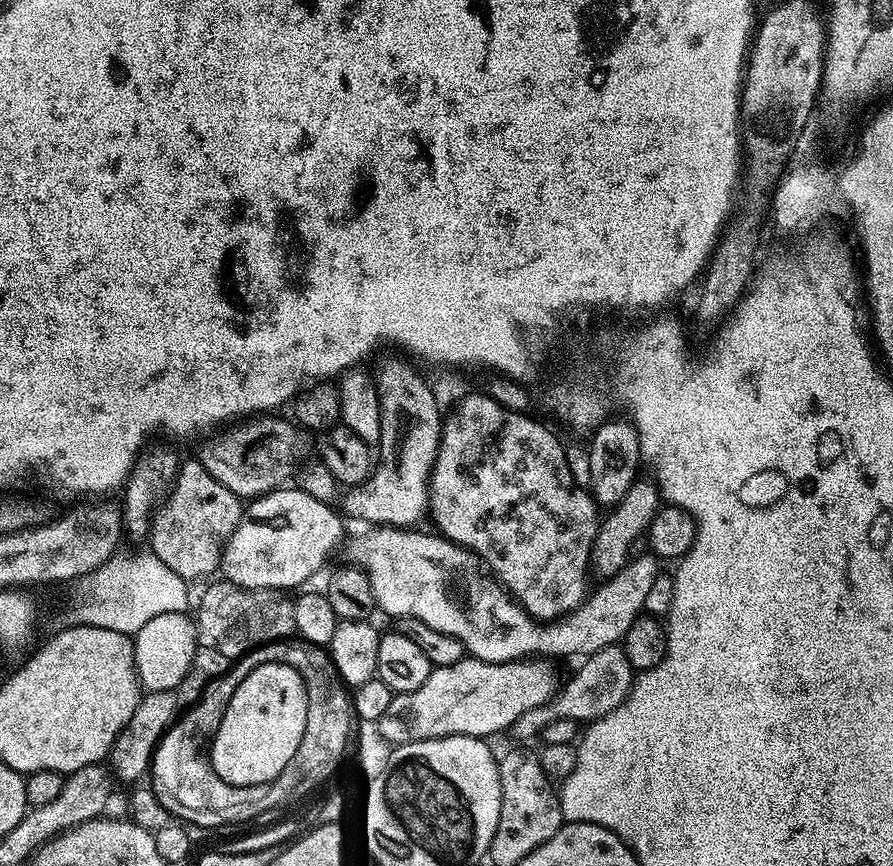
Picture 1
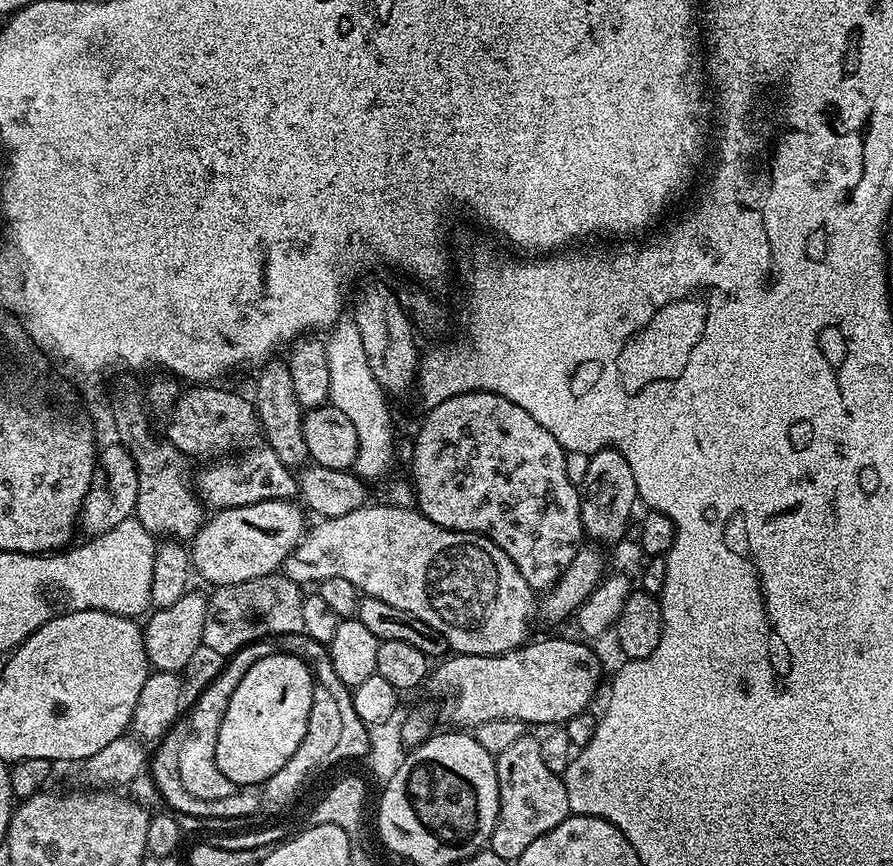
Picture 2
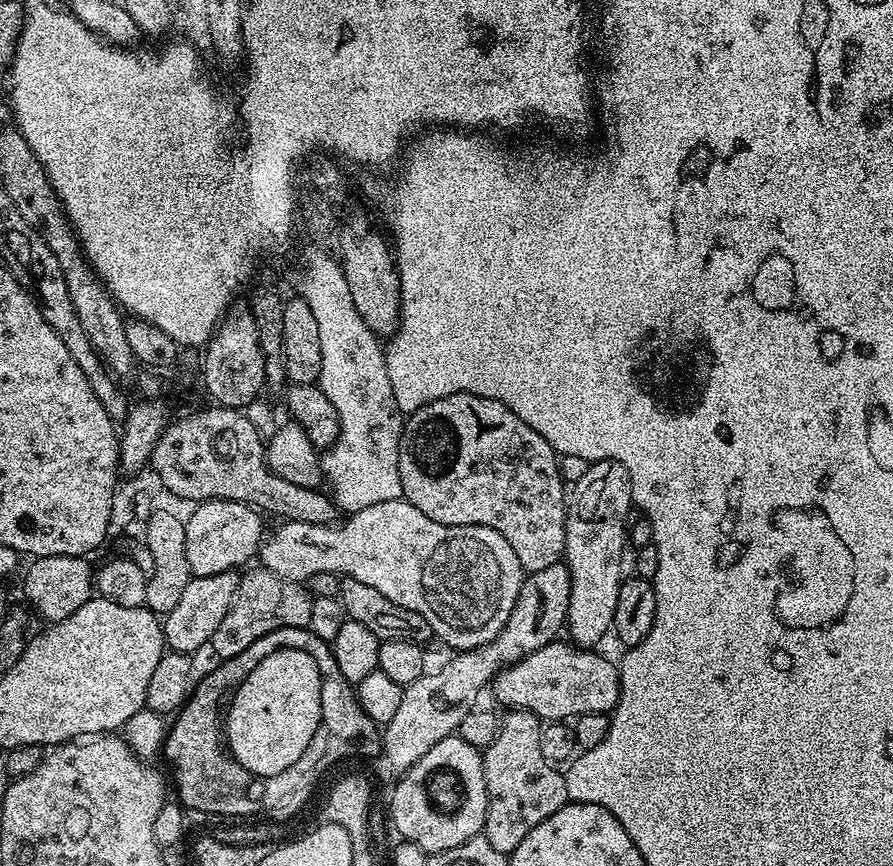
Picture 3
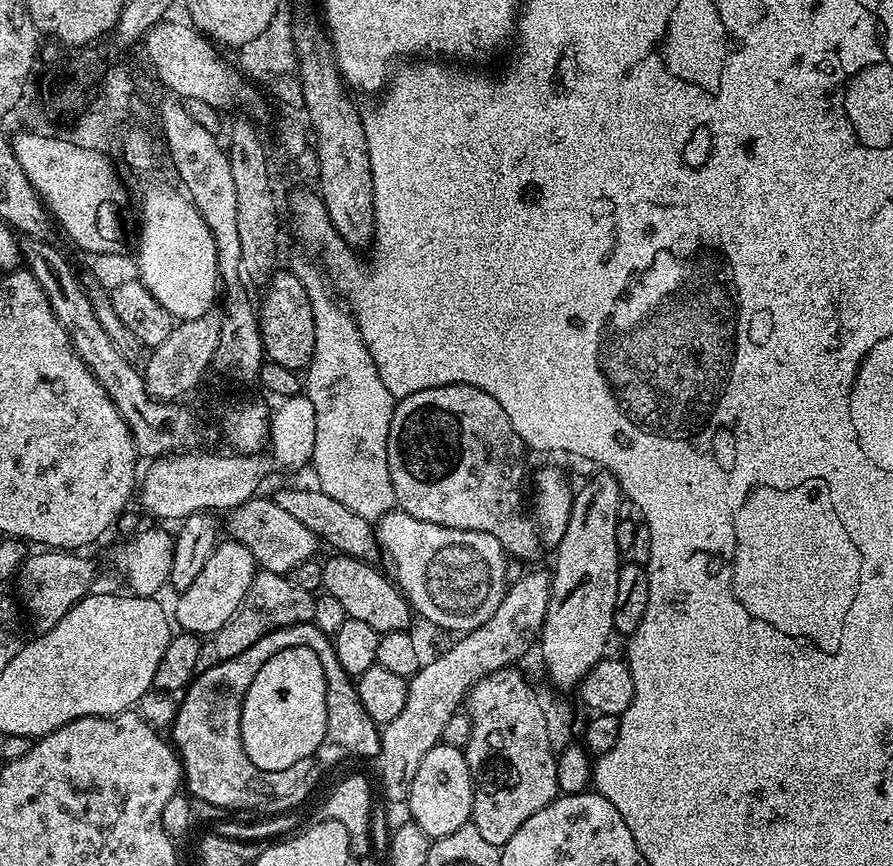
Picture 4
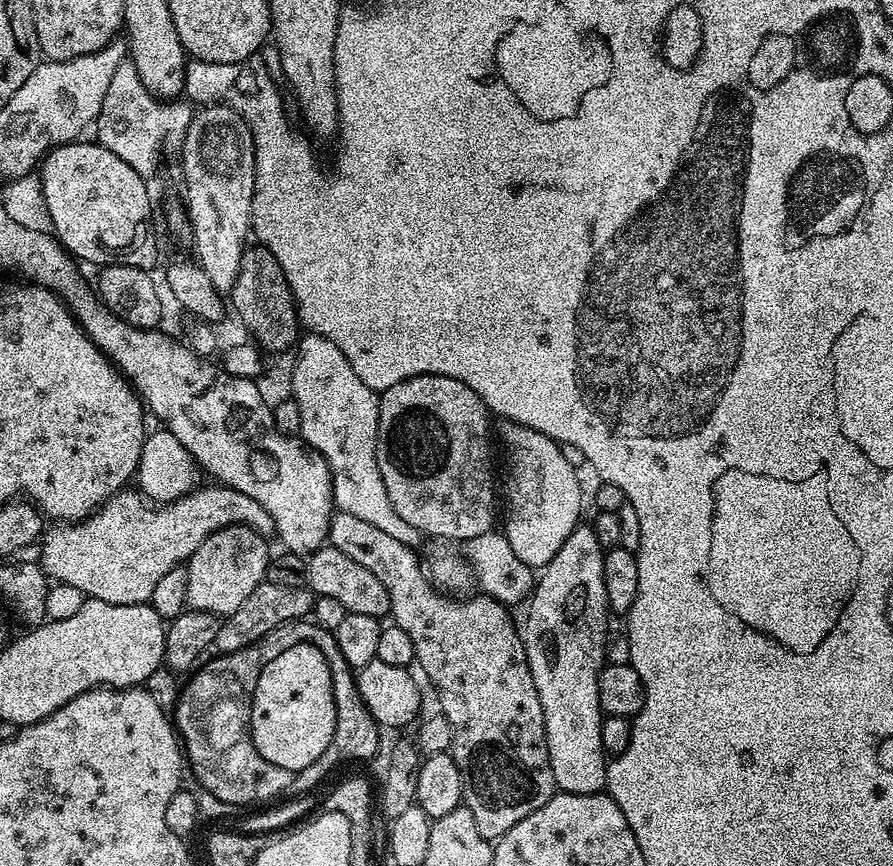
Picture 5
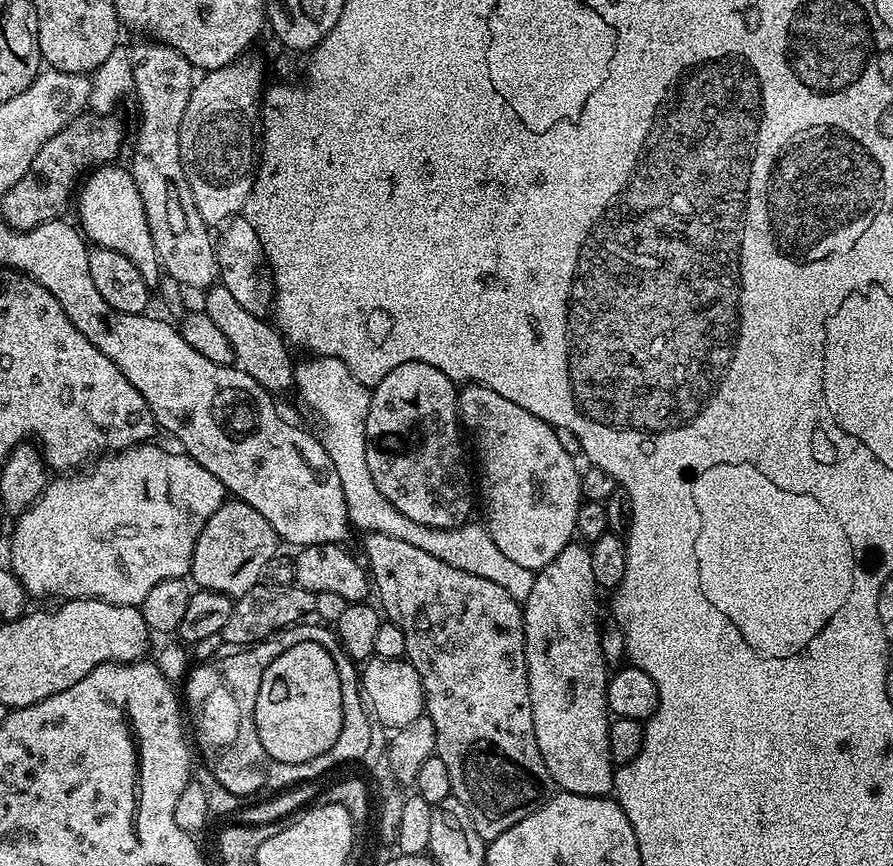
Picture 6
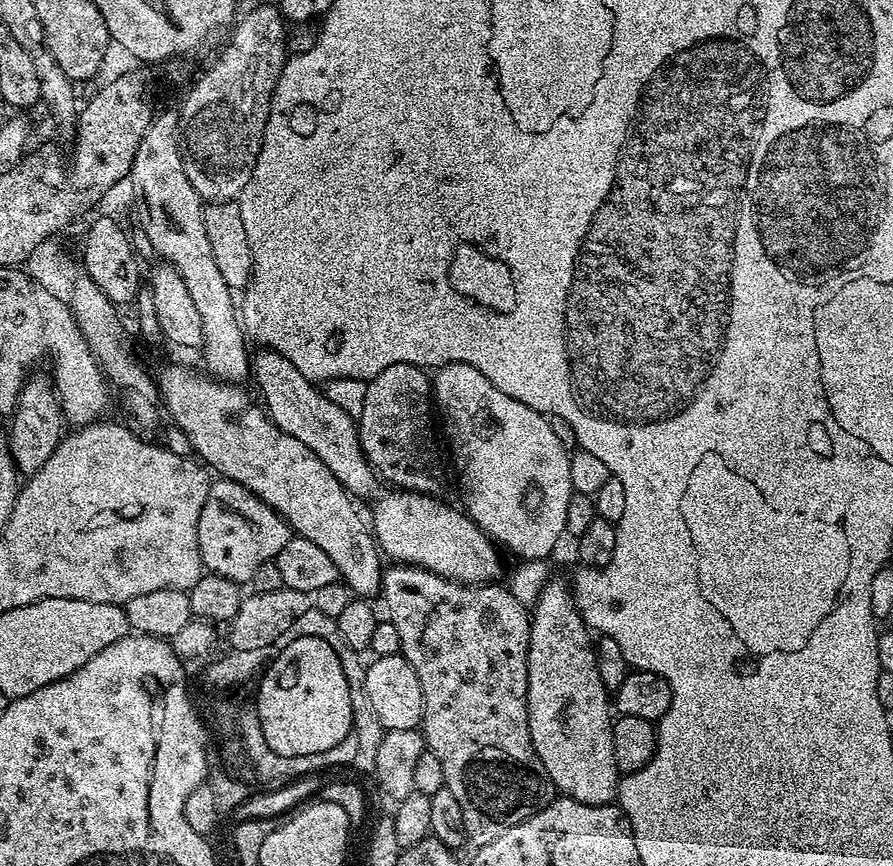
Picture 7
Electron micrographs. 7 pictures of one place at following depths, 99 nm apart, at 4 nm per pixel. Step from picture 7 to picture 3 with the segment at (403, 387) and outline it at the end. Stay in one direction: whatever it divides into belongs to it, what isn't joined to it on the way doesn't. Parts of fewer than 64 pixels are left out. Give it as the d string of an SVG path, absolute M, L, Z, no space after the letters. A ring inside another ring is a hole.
M459 392L450 394L446 398L438 398L438 402L430 402L418 410L407 413L400 430L398 473L401 475L403 499L418 506L418 510L422 510L422 514L426 514L426 518L434 518L434 522L453 524L454 526L490 526L494 530L498 530L498 534L502 534L502 538L506 538L506 542L510 542L514 554L518 554L518 562L523 566L525 573L537 572L545 566L561 563L566 542L568 509L566 507L566 485L560 476L558 453L552 449L550 442L546 442L546 438L542 438L542 434L538 434L538 430L530 430L530 426L526 426L526 422L522 422L522 418L518 418L518 414L514 414L514 410L502 406L502 402L498 402L494 398L482 398L474 394Z

